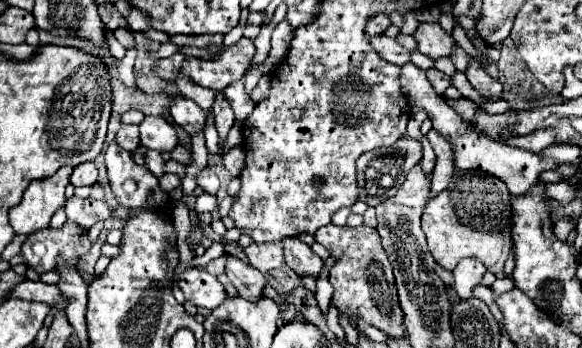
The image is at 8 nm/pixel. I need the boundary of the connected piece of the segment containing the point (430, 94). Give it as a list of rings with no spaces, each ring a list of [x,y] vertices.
[[[406,63],[401,67],[400,82],[401,90],[404,91],[410,107],[424,109],[428,113],[428,119],[432,121],[434,129],[440,131],[450,141],[452,151],[454,151],[454,163],[458,169],[462,169],[462,171],[484,171],[484,173],[496,175],[500,181],[506,183],[512,197],[522,197],[522,195],[526,195],[526,191],[530,191],[532,187],[536,187],[540,183],[540,179],[538,179],[540,171],[552,170],[556,167],[554,161],[546,161],[546,159],[540,158],[540,155],[534,155],[534,153],[520,149],[520,147],[496,143],[496,141],[488,139],[486,135],[478,133],[472,127],[472,123],[462,121],[462,117],[446,103],[446,99],[434,91],[434,87],[426,79],[424,71],[418,69],[416,65]]]

